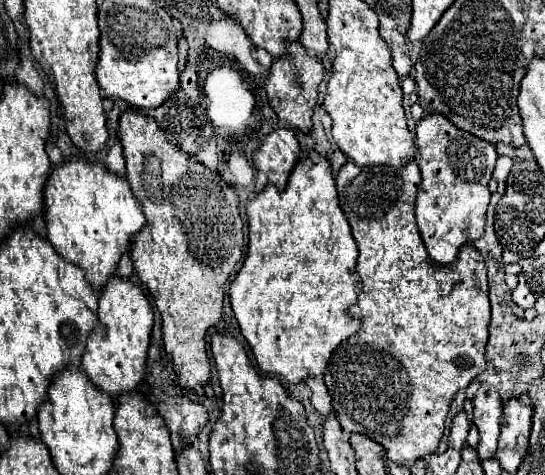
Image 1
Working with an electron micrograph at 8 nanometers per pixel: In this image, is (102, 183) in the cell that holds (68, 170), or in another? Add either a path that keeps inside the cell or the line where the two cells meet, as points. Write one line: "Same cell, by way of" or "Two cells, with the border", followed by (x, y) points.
Same cell, by way of (73, 177)

